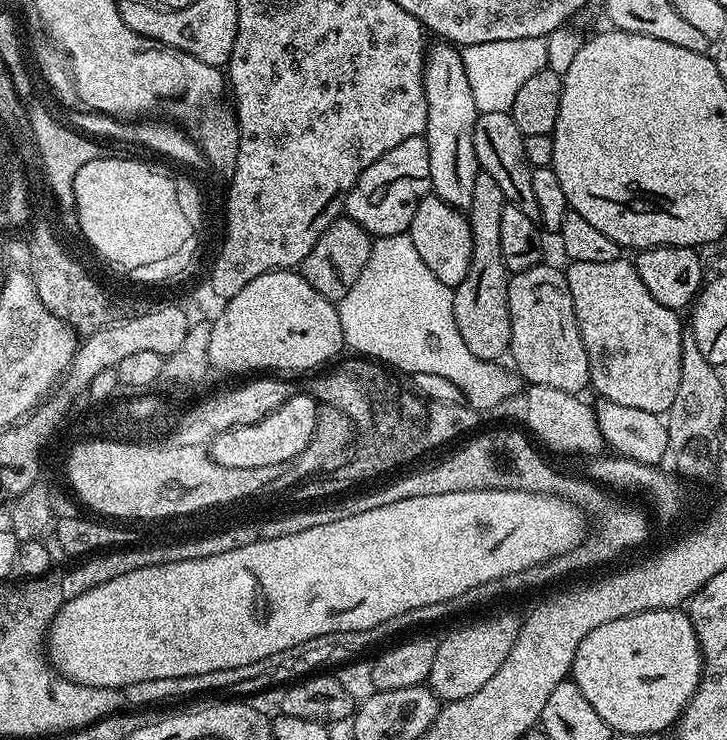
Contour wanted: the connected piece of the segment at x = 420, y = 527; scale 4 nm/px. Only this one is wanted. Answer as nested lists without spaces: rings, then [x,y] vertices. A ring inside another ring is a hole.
[[[467,488],[461,492],[429,494],[403,499],[400,502],[390,502],[389,505],[375,507],[374,510],[363,511],[362,514],[351,515],[350,518],[341,518],[338,522],[310,526],[310,530],[302,530],[298,534],[285,536],[273,534],[269,540],[258,538],[253,544],[226,550],[226,554],[144,566],[142,570],[130,570],[126,574],[118,574],[118,578],[110,578],[102,582],[100,586],[94,586],[78,594],[78,598],[65,600],[64,605],[56,611],[56,617],[46,631],[47,657],[61,676],[74,683],[121,690],[132,683],[150,679],[182,678],[188,675],[210,674],[250,666],[254,662],[270,658],[272,654],[282,654],[282,650],[302,646],[326,634],[370,630],[382,622],[390,622],[390,618],[398,618],[398,614],[406,614],[415,608],[434,606],[435,603],[453,600],[480,584],[490,584],[495,579],[501,579],[503,575],[524,570],[528,566],[545,562],[546,559],[553,559],[555,555],[563,554],[566,550],[574,550],[574,546],[586,539],[584,520],[586,521],[585,513],[563,496],[544,495],[526,490]]]

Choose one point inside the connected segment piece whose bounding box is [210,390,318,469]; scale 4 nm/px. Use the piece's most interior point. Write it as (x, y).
(275, 440)

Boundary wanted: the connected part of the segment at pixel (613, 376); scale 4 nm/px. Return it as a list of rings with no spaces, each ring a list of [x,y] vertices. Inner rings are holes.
[[[621,258],[614,262],[571,262],[567,265],[564,277],[570,290],[570,298],[574,302],[574,314],[578,318],[578,326],[582,334],[582,342],[586,346],[588,365],[590,366],[590,384],[600,391],[599,395],[610,402],[618,402],[618,406],[634,406],[634,410],[650,410],[661,414],[667,413],[668,408],[674,402],[674,394],[678,394],[678,378],[682,378],[682,338],[686,334],[686,328],[680,325],[677,309],[662,306],[657,302],[654,294],[646,290],[642,278],[638,278],[638,270],[631,259]]]

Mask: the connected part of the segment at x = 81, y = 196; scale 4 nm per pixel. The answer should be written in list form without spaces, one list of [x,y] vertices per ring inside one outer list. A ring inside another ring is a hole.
[[[107,154],[100,160],[87,162],[74,178],[72,200],[76,204],[76,220],[80,223],[80,232],[88,239],[88,244],[103,259],[102,261],[111,264],[114,260],[156,260],[157,257],[169,256],[181,251],[190,243],[188,241],[188,220],[184,220],[184,216],[180,216],[180,208],[176,208],[176,196],[172,196],[172,184],[168,184],[168,180],[160,180],[160,176],[152,176],[151,163],[143,164],[140,160],[123,160],[120,156]]]

